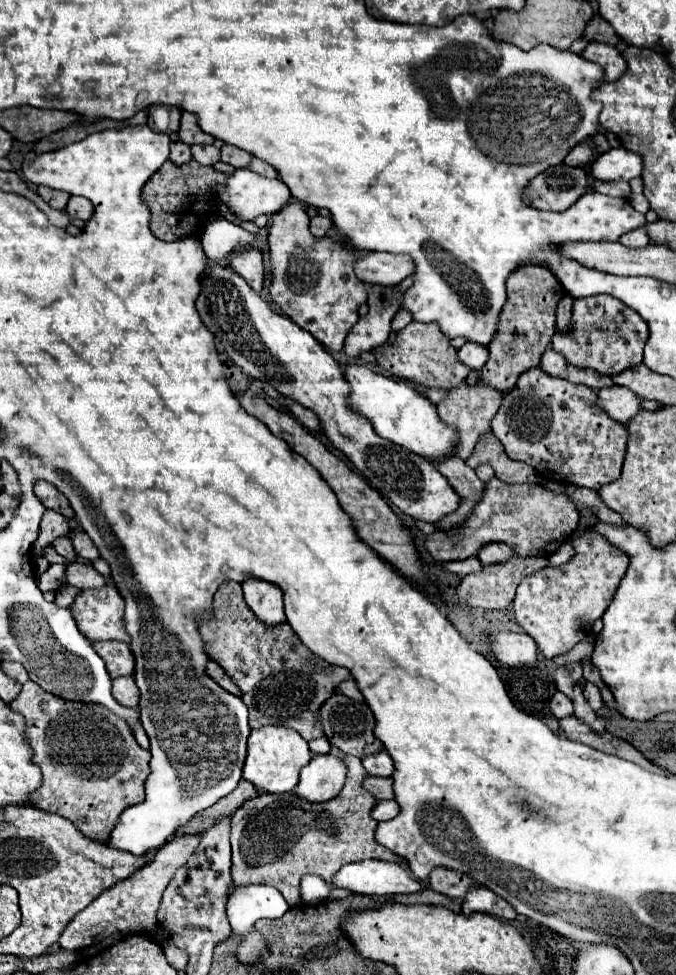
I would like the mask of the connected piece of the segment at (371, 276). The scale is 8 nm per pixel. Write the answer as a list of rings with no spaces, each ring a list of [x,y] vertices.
[[[363,252],[355,266],[355,276],[365,284],[379,284],[379,286],[397,286],[405,280],[413,266],[411,258],[393,256],[393,254],[379,254],[379,252]]]

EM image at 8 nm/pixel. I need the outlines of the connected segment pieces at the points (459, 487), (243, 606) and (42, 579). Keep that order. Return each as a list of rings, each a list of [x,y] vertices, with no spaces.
[[[451,456],[443,460],[431,460],[435,468],[449,480],[451,488],[461,496],[461,498],[479,498],[483,482],[475,476],[475,470],[471,470],[461,458]]]
[[[227,580],[219,586],[219,590],[215,594],[215,604],[213,604],[213,616],[201,624],[201,634],[203,634],[205,650],[207,650],[209,658],[215,660],[241,688],[241,692],[243,692],[241,700],[249,708],[249,726],[251,728],[287,726],[287,728],[297,730],[307,742],[325,734],[323,726],[321,726],[321,716],[317,716],[317,714],[319,714],[319,708],[327,702],[327,698],[331,698],[331,694],[335,694],[335,688],[351,676],[347,668],[333,666],[329,662],[323,662],[319,656],[311,654],[311,650],[307,650],[299,642],[297,634],[291,630],[291,626],[287,622],[281,622],[275,628],[259,622],[259,618],[253,614],[253,610],[243,600],[241,584],[233,582],[233,580]]]
[[[51,564],[47,568],[47,572],[43,572],[39,576],[39,590],[41,592],[59,592],[67,586],[67,578],[65,578],[65,566],[63,564]]]

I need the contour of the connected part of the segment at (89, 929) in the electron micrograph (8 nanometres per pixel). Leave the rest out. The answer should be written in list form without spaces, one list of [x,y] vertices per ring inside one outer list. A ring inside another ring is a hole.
[[[181,836],[181,838],[169,840],[163,848],[157,850],[153,862],[139,868],[129,878],[117,882],[113,888],[109,888],[99,898],[95,898],[83,912],[79,912],[79,916],[75,916],[71,924],[67,924],[67,928],[63,930],[59,938],[59,946],[67,952],[79,952],[99,944],[103,938],[115,932],[121,932],[125,936],[135,932],[153,934],[157,930],[157,908],[159,908],[161,896],[169,880],[173,878],[175,870],[183,866],[183,862],[187,862],[187,858],[193,854],[195,846],[199,844],[199,838],[201,836]]]

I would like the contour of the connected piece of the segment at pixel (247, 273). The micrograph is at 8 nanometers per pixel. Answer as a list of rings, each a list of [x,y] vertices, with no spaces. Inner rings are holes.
[[[259,248],[249,250],[235,250],[227,256],[227,264],[241,274],[255,292],[263,290],[265,282],[265,268],[263,268],[263,252]]]

